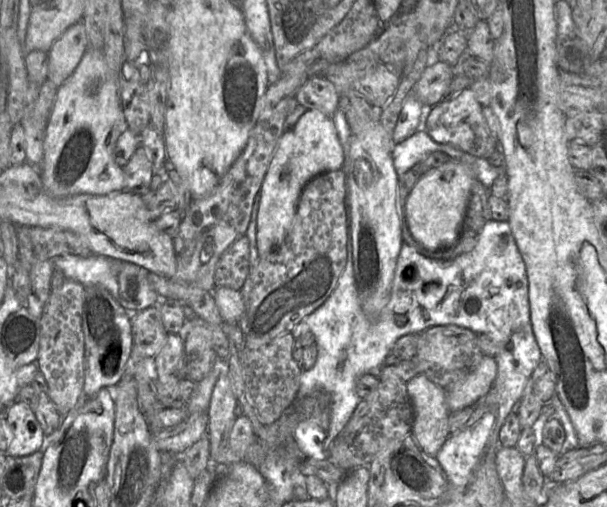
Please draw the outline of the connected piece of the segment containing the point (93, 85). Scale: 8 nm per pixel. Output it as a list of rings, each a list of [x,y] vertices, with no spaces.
[[[88,48],[74,72],[58,87],[48,116],[39,173],[44,190],[54,197],[77,194],[106,195],[125,190],[125,174],[113,157],[121,134],[128,129],[119,91],[119,75],[112,72],[102,49]]]

